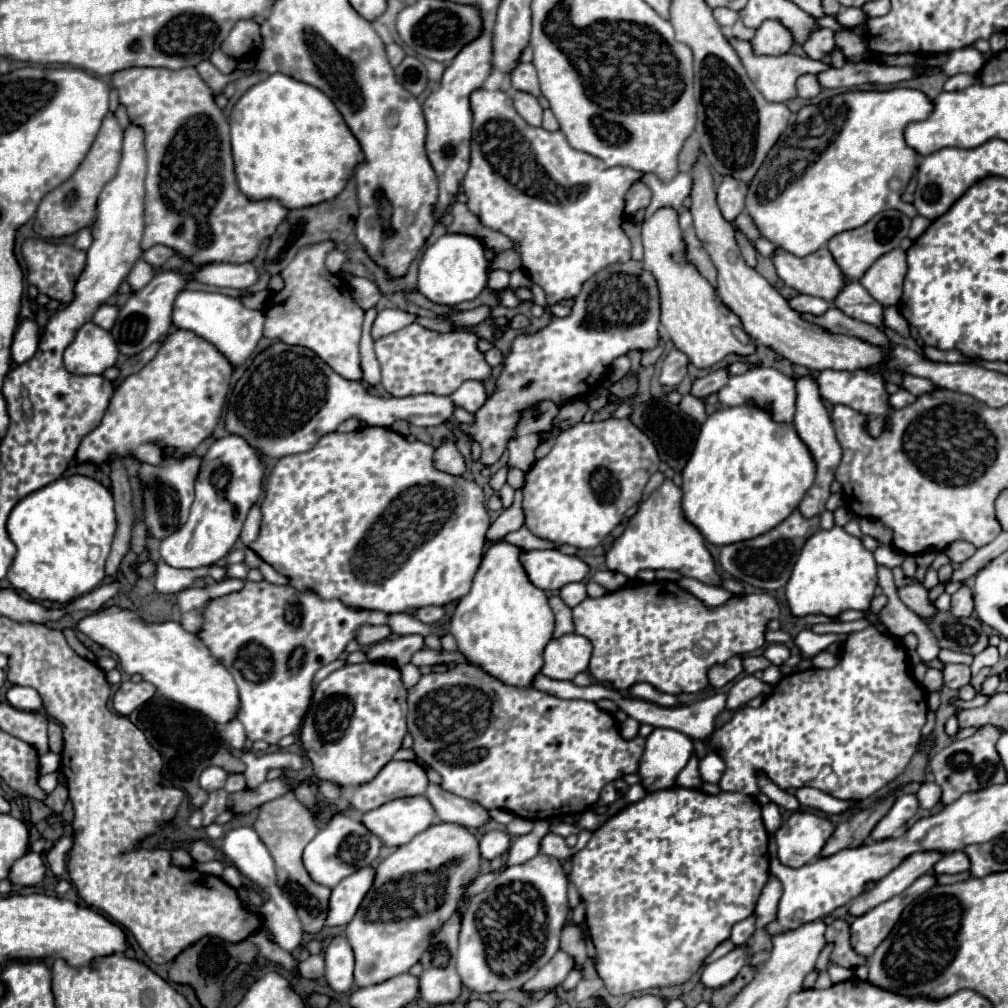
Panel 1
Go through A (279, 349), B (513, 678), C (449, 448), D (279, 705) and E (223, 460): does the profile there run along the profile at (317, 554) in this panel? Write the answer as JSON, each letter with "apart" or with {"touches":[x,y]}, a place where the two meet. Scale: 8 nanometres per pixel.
{"A":{"touches":[308,450]},"B":{"touches":[473,575]},"C":{"touches":[442,470]},"D":{"touches":[342,602]},"E":{"touches":[263,490]}}

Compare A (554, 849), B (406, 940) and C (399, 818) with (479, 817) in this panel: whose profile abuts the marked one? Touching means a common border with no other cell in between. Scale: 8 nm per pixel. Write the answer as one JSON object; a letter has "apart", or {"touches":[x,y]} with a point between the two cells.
{"A":"apart","B":{"touches":[457,822]},"C":{"touches":[431,806]}}

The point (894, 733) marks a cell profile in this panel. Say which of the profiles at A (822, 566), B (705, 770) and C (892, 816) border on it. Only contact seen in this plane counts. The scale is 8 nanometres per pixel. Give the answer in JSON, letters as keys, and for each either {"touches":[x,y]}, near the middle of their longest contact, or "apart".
{"A":{"touches":[878,628]},"B":{"touches":[723,762]},"C":"apart"}

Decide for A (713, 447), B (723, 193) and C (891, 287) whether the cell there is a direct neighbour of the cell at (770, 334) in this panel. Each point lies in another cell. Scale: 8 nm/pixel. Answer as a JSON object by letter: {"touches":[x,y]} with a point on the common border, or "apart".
{"A":"apart","B":{"touches":[719,207]},"C":"apart"}

